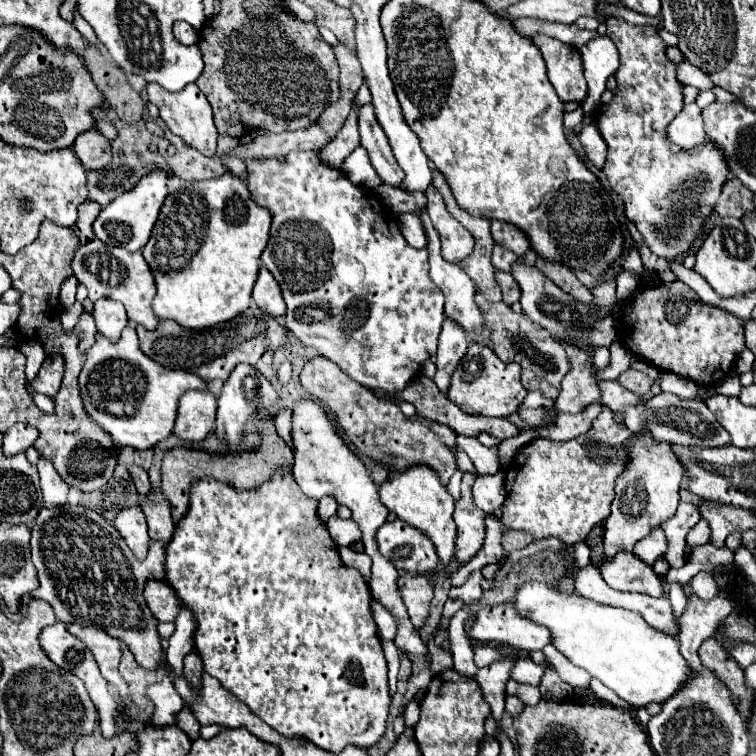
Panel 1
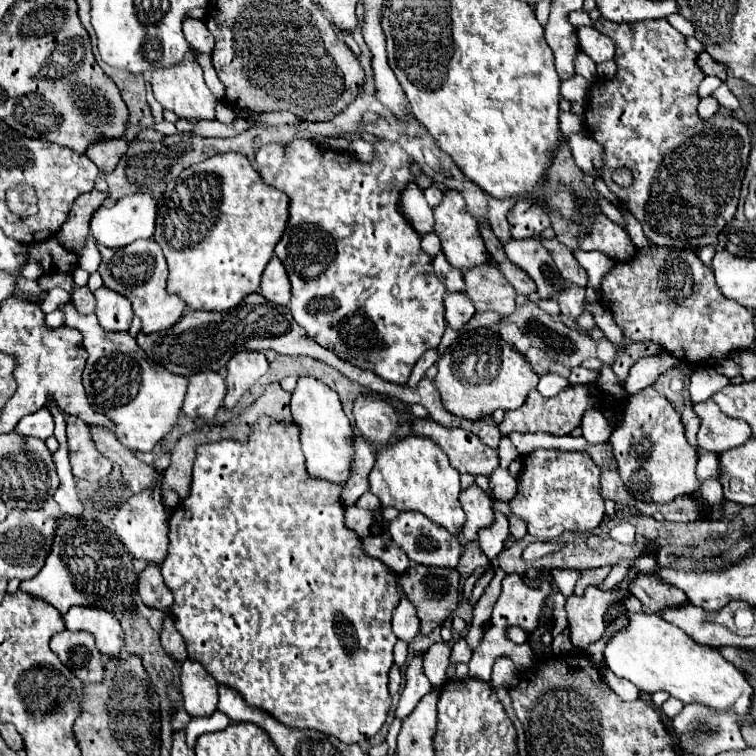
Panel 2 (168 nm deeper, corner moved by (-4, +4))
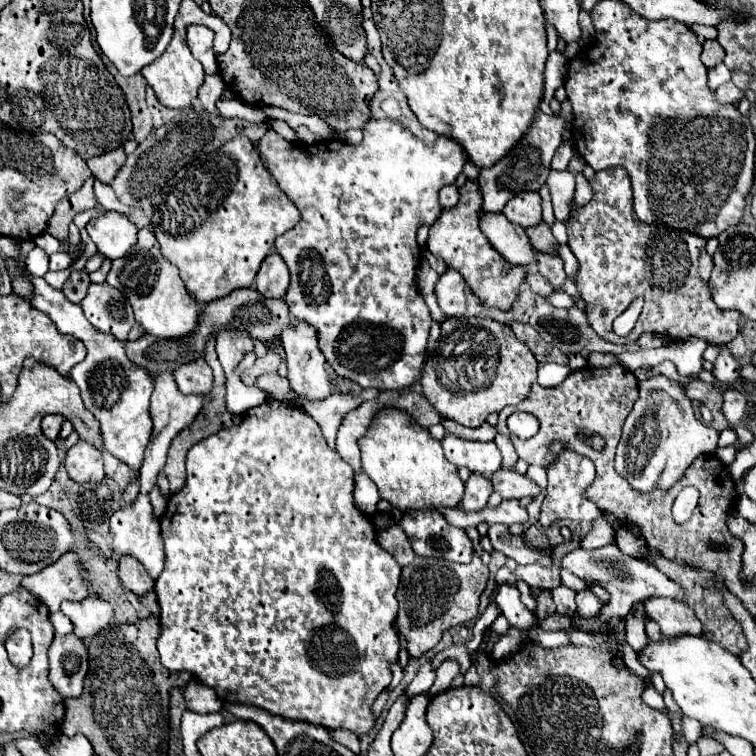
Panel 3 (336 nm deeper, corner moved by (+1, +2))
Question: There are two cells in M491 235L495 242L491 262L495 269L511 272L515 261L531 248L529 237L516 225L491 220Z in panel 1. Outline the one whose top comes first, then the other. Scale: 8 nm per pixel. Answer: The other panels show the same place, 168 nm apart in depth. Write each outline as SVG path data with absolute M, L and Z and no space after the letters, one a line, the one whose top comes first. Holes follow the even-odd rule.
M491 220L491 235L495 244L510 249L518 258L522 258L531 248L529 237L525 236L516 225L505 221Z
M495 244L491 262L495 269L500 269L505 272L511 272L511 268L514 267L515 261L519 259L510 249L506 249L503 245Z

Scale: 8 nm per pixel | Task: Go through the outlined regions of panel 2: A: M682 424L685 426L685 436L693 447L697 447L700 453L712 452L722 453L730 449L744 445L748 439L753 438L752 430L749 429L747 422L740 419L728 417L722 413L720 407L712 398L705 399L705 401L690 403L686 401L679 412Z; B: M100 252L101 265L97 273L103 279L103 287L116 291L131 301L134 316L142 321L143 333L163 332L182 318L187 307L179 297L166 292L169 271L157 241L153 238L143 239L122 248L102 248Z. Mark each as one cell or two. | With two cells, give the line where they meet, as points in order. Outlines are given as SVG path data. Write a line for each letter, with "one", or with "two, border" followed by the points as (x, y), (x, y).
A: two, border (692, 403), (691, 408), (699, 420), (696, 433), (697, 446)
B: one

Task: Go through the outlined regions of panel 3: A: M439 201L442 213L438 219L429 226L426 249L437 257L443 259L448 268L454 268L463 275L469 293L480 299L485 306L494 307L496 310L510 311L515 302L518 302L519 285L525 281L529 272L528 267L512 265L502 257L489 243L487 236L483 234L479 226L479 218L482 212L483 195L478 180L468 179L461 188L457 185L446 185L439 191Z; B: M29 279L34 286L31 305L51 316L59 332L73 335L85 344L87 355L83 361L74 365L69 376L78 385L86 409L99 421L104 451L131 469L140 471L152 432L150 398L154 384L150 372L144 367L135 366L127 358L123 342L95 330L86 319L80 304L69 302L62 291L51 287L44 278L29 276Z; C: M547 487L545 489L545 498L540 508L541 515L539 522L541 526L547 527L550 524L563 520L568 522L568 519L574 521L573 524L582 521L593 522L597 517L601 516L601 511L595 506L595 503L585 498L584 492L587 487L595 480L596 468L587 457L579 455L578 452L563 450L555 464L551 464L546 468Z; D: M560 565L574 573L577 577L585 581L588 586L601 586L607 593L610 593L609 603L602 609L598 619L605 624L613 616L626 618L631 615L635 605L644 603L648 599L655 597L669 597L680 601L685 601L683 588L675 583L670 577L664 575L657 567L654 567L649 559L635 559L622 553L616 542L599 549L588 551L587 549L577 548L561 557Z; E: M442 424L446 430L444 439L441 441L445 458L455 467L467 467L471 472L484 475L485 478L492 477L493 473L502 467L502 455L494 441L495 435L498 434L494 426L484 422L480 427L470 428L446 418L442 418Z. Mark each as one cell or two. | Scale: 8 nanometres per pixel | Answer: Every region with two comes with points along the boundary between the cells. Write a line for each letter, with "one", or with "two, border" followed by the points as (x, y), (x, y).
A: two, border (460, 188), (458, 200), (452, 206), (442, 209)
B: one
C: one
D: one
E: two, border (446, 432), (466, 439), (493, 440)

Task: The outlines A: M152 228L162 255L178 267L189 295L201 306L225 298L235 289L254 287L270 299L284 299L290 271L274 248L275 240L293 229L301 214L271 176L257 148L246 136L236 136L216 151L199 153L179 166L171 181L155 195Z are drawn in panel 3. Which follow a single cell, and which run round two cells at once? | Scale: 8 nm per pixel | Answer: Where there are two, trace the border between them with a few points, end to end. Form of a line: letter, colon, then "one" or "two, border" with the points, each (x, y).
A: two, border (274, 249), (260, 263), (253, 286)

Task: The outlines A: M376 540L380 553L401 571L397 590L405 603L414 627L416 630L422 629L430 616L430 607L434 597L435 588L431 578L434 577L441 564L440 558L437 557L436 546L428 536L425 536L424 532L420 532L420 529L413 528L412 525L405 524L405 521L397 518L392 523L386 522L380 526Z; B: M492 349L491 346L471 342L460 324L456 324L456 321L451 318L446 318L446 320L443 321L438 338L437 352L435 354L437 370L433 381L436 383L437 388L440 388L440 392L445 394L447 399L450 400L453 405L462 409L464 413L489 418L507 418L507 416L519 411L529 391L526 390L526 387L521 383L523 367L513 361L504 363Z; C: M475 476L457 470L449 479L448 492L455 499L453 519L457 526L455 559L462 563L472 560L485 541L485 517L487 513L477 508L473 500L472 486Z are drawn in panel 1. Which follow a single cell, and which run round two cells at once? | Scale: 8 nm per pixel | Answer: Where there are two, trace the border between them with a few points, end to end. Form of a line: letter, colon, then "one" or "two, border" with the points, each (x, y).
A: two, border (401, 572), (411, 571), (427, 575), (430, 578)
B: two, border (470, 341), (459, 362), (453, 368), (445, 393)
C: two, border (464, 472), (460, 481), (460, 495), (455, 500)

